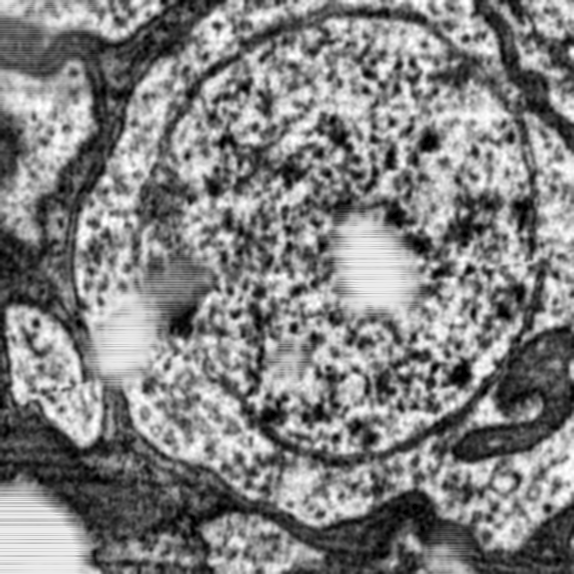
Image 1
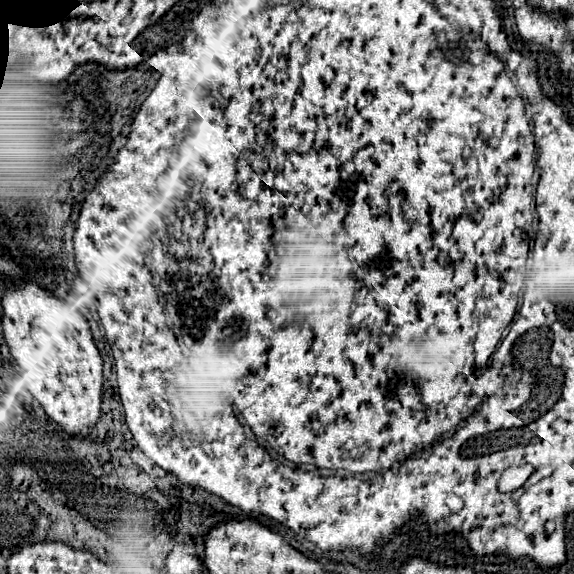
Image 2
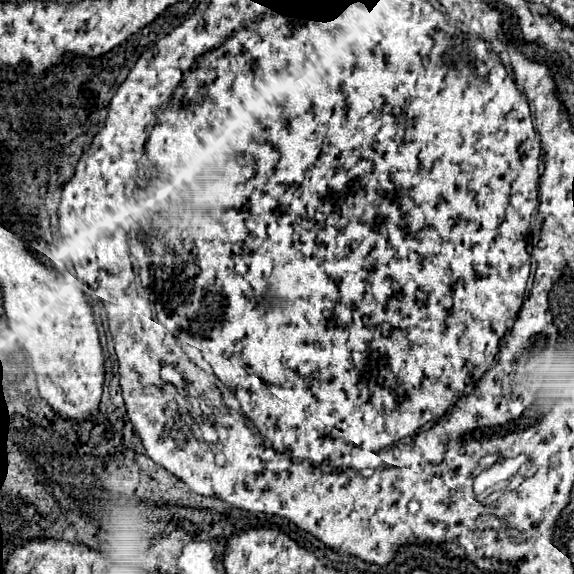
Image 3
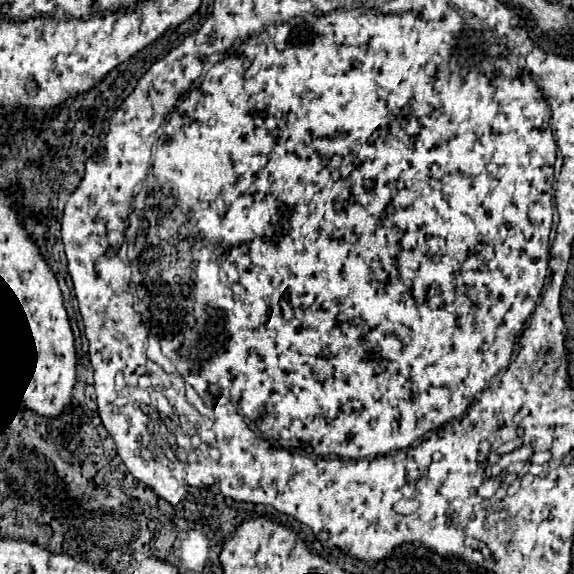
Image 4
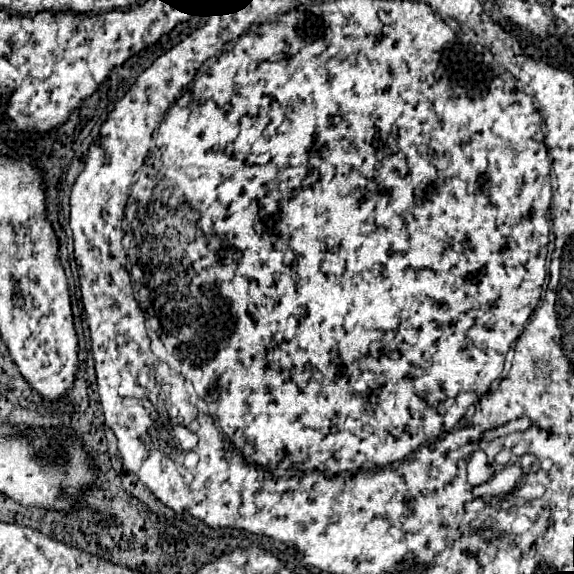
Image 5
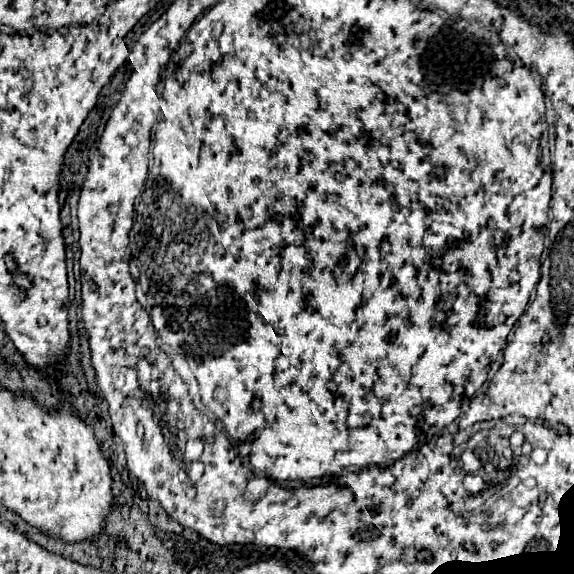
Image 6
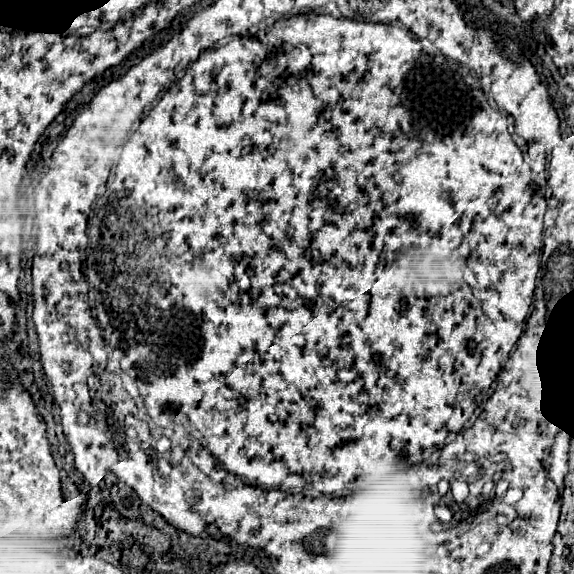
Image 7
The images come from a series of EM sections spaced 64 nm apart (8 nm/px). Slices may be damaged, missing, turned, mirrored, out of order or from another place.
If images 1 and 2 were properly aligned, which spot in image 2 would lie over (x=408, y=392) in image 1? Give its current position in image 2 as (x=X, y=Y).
(x=414, y=397)

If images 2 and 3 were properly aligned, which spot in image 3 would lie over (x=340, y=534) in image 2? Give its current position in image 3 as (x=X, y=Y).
(x=341, y=525)

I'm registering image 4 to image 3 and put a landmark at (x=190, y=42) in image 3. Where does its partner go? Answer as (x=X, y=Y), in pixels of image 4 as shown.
(x=198, y=56)

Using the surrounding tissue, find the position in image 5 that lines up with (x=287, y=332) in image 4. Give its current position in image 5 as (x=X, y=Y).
(x=272, y=346)

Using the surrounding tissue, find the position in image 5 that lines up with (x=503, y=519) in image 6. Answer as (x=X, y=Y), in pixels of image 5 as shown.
(x=509, y=528)

